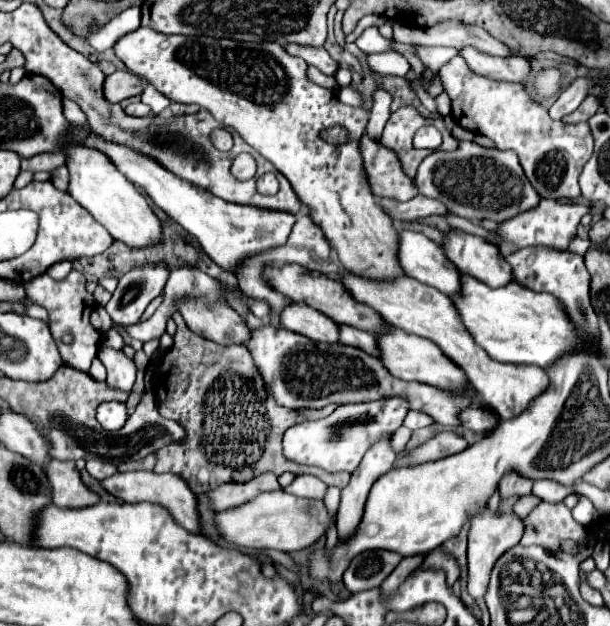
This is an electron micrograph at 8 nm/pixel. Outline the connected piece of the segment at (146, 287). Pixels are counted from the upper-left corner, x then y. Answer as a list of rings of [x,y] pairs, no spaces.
[[[159,261],[157,265],[139,265],[127,271],[121,279],[117,289],[113,291],[105,311],[115,323],[131,325],[137,323],[147,309],[147,305],[163,293],[163,287],[169,279],[169,269]]]

